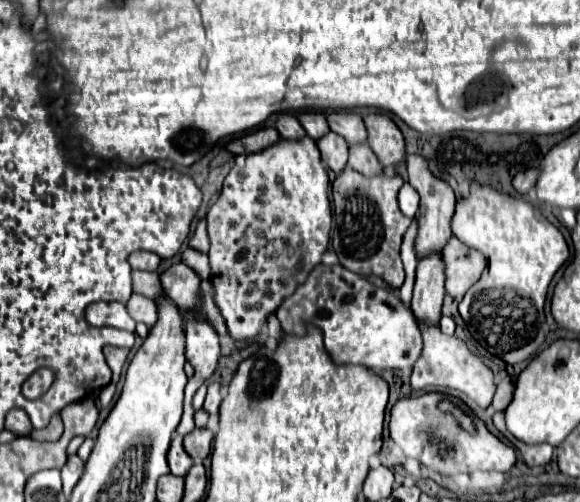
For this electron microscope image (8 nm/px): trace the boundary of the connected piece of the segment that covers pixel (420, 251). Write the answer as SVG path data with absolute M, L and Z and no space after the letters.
M410 155L408 157L408 183L420 193L420 207L416 213L418 221L418 233L414 239L414 251L418 259L426 259L432 253L440 253L444 245L448 243L448 237L452 237L452 217L454 217L454 207L456 207L456 197L454 191L448 187L448 183L432 177L428 173L428 165L424 165L424 159L420 155Z

